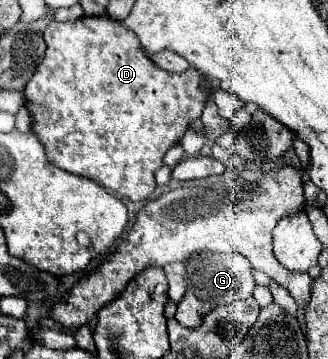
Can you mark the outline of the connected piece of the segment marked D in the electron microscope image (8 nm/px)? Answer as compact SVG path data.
M82 16L74 22L52 22L46 28L44 42L44 60L30 78L24 96L26 108L32 114L34 134L46 146L50 162L72 174L92 178L100 186L130 200L148 198L156 188L154 172L162 166L164 154L180 142L182 132L204 110L204 92L200 90L202 74L194 68L184 74L160 70L146 58L136 36L110 18Z

